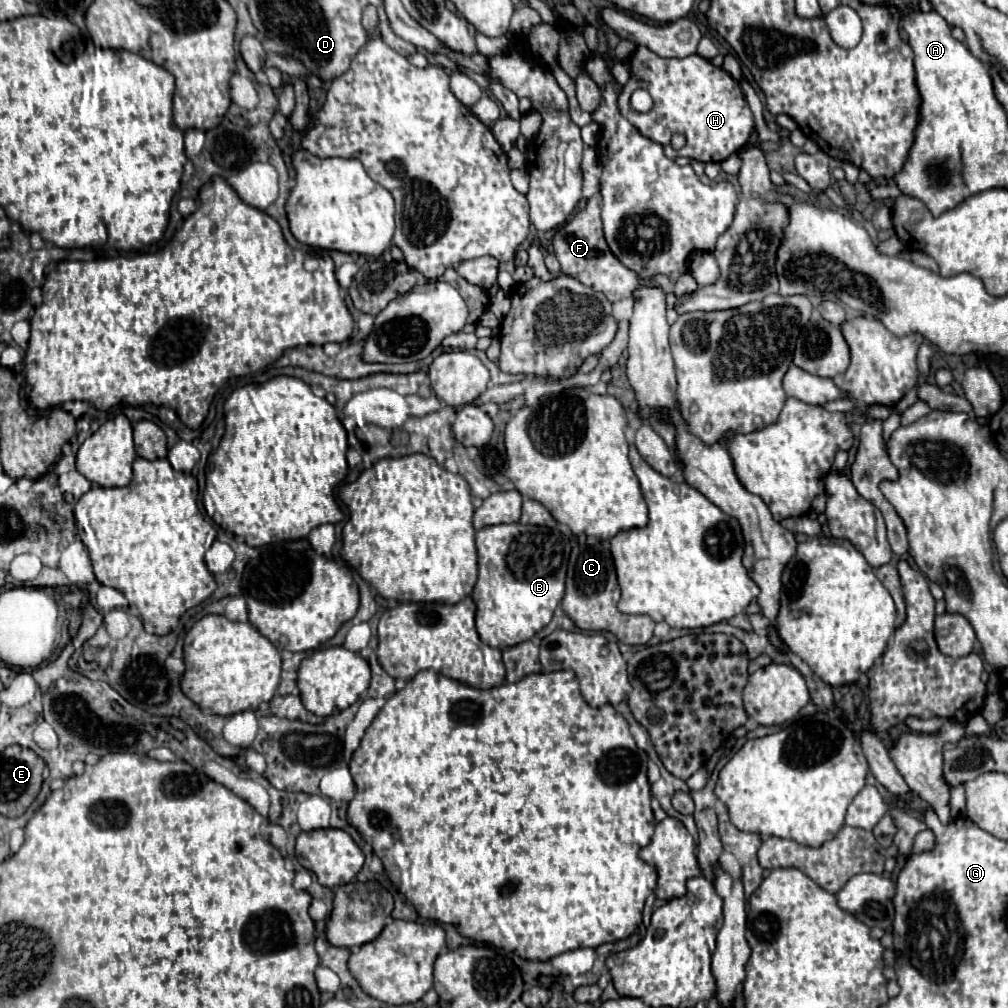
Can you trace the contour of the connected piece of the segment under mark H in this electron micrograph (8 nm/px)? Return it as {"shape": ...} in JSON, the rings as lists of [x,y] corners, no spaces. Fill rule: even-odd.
{"shape":[[[636,47],[636,55],[632,55],[630,65],[634,77],[624,85],[618,99],[620,113],[642,135],[662,143],[670,159],[690,157],[702,163],[722,163],[746,145],[754,129],[754,117],[738,81],[734,81],[724,69],[714,67],[700,55],[690,55],[684,59],[662,59],[646,47]],[[640,85],[646,87],[654,99],[654,107],[648,113],[638,113],[630,107],[630,95]],[[678,133],[686,137],[686,145],[682,149],[672,149],[670,137]]]}

